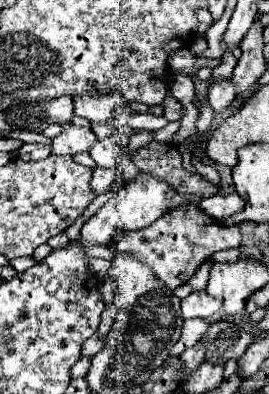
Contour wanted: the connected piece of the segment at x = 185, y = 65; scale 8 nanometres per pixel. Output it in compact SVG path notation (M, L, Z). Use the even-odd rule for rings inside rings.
M188 48L176 50L170 57L168 63L176 73L189 75L197 72L200 68L215 68L223 63L222 59L211 59L205 57L196 57Z

